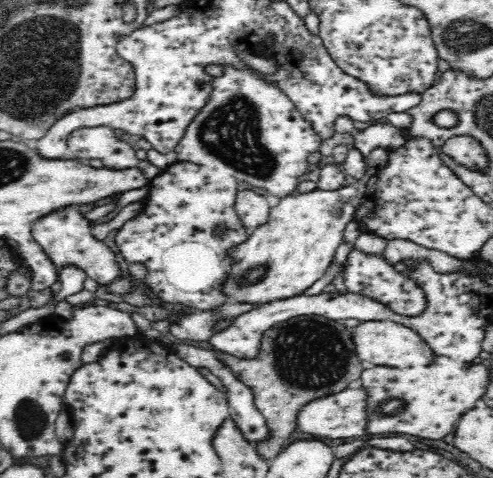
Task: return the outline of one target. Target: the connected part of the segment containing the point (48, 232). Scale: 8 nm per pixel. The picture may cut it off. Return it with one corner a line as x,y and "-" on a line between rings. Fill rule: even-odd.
69,206
69,209
65,207
37,219
32,223
31,231
35,241
43,247
59,272
63,265
76,265
99,285
109,285
120,274
117,257
111,248
92,234
91,226
77,207

